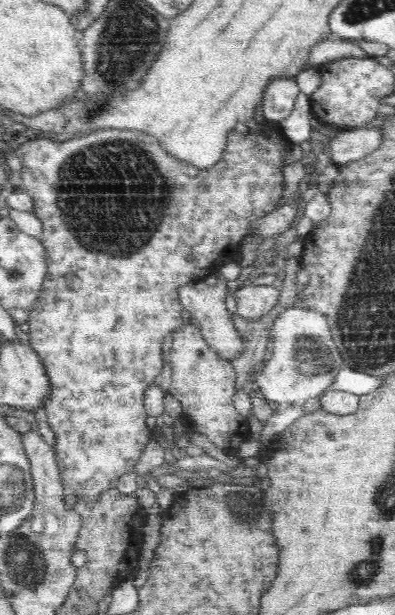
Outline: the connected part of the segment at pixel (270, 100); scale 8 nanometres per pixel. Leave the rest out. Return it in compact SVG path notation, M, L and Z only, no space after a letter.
M274 77L263 92L262 108L265 122L275 123L288 118L290 112L294 110L294 101L300 93L294 77Z

